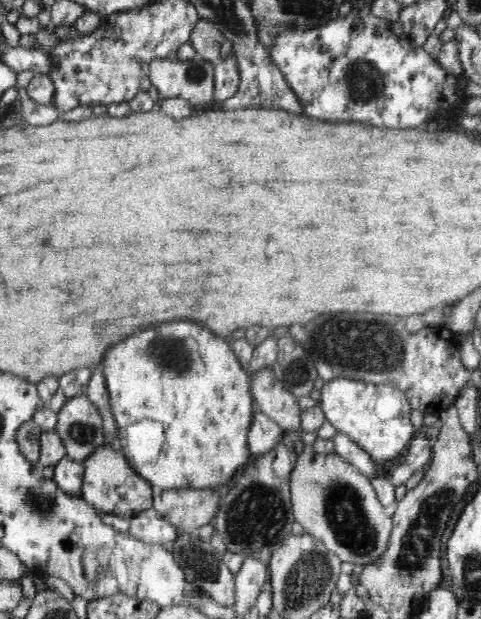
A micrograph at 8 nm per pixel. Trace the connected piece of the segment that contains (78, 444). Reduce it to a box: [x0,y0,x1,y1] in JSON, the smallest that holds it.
[55,394,104,462]

